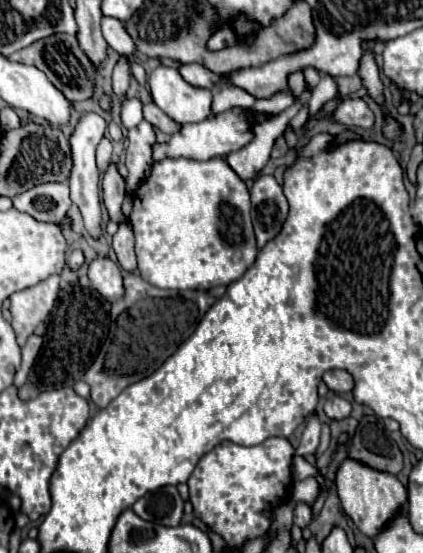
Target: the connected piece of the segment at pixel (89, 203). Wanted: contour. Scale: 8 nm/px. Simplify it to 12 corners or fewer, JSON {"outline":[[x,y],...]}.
{"outline":[[97,113],[77,121],[71,201],[87,231],[101,235],[95,151],[107,123]]}

